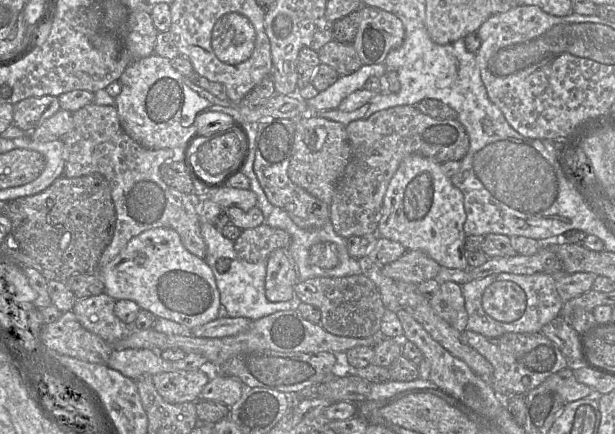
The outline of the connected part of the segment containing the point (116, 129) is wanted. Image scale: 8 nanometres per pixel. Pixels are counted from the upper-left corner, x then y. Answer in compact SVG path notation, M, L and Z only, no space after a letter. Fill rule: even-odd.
M91 103L73 112L72 117L72 128L61 138L65 160L63 176L102 175L110 184L115 206L113 237L100 257L99 268L110 263L133 237L159 227L176 231L183 246L204 259L206 244L197 213L200 193L182 193L165 184L160 176L160 166L165 161L178 160L178 149L149 149L135 142L123 131L115 106Z

